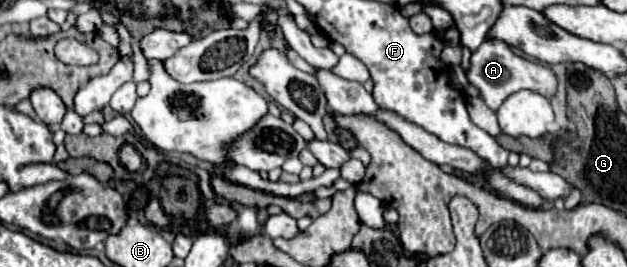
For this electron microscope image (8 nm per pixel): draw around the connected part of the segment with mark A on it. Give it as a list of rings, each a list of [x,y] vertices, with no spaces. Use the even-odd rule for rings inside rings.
[[[484,40],[484,44],[472,54],[472,68],[468,70],[468,80],[476,88],[480,88],[482,100],[488,104],[490,110],[498,110],[506,100],[506,96],[518,90],[532,90],[546,96],[548,100],[552,100],[558,92],[558,78],[550,66],[516,56],[504,42],[490,42],[490,40]]]

